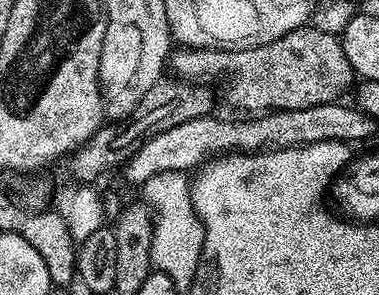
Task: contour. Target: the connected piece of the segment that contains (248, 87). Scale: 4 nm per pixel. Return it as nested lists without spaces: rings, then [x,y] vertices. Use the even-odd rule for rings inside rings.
[[[304,24],[298,26],[293,32],[289,32],[285,36],[281,36],[277,40],[273,40],[264,46],[257,48],[249,48],[248,50],[197,50],[194,48],[179,48],[170,55],[169,70],[176,79],[186,80],[196,84],[212,84],[211,82],[220,82],[223,85],[223,94],[227,97],[227,102],[231,106],[236,106],[239,112],[270,112],[273,110],[300,110],[301,108],[313,108],[317,104],[325,104],[326,102],[338,102],[344,96],[343,93],[356,85],[357,79],[353,70],[353,64],[349,64],[349,60],[345,60],[345,48],[342,41],[334,34],[326,34],[323,30],[318,30],[313,24]]]

